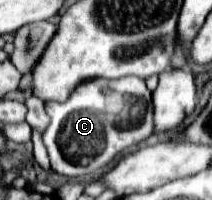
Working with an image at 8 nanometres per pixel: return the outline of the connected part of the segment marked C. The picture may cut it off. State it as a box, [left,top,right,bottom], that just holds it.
[44,76,152,178]

